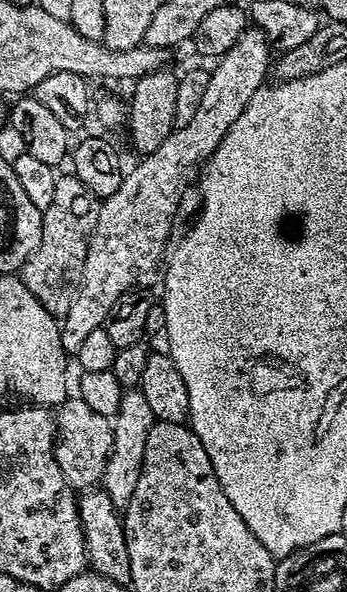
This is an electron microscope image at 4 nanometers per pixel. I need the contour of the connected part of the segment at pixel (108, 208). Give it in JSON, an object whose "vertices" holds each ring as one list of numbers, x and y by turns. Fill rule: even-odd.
{"vertices":[[249,26,241,34,237,44,233,44,233,48,229,48,229,52,225,52,223,57,210,67,209,84,205,87,205,96,201,96,201,104,197,104,197,112,193,112,193,120,189,120,189,124,184,126,176,126,169,140,165,140,165,144,161,144,157,152,140,157,139,163,132,170,130,167,124,173,121,188,117,188,113,196,102,199,97,216,97,228,91,234,91,243,85,256,85,268,81,276,79,291,69,312,61,318,61,344,67,350,68,355,78,355,81,343,89,337,89,332,102,327,104,320,109,316,109,308,113,308,117,296,135,287,151,288,154,282,156,285,160,281,161,271,165,266,165,255,169,250,167,237,170,236,171,225,174,224,175,217,178,216,179,209,183,206,187,186,196,185,203,163,213,156,225,132,229,132,237,116,245,112,249,100,253,100,253,96,268,81,272,66,273,50,266,36,254,26]]}

